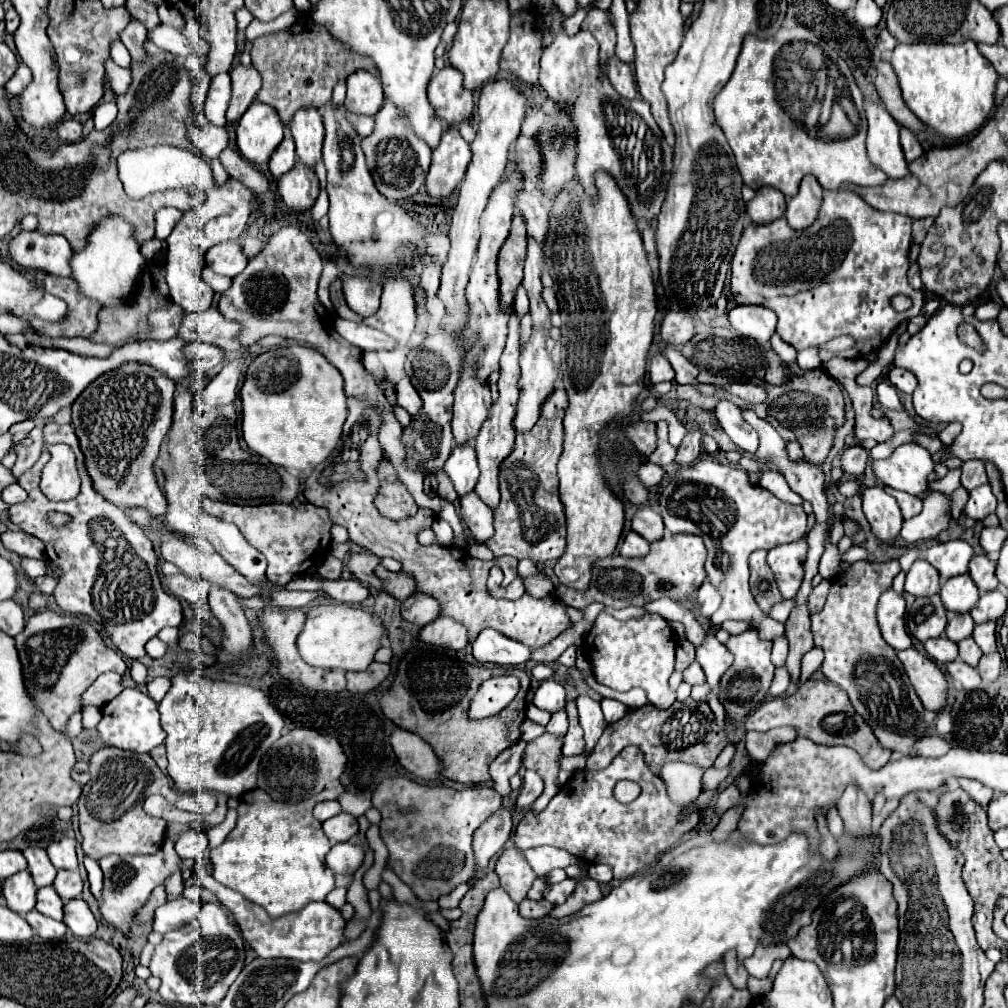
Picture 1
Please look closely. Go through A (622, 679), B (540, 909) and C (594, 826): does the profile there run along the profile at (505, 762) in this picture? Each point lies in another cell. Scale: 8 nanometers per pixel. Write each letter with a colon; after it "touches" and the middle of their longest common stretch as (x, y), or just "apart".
A: apart
B: apart
C: apart

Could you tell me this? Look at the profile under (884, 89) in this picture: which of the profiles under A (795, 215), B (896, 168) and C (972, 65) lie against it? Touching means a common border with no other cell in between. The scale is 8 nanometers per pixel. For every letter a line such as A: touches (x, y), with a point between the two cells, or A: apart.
A: apart
B: touches (890, 113)
C: touches (902, 96)

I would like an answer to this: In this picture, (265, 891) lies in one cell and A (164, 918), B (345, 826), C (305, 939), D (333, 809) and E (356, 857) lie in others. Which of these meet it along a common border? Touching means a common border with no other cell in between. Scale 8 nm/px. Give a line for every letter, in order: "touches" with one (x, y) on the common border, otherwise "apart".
A: apart
B: touches (326, 834)
C: touches (257, 903)
D: touches (314, 808)
E: touches (326, 862)

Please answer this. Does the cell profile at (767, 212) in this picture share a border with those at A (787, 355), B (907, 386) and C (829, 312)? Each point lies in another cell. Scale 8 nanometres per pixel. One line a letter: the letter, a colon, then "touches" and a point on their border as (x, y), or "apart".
A: apart
B: apart
C: touches (765, 223)

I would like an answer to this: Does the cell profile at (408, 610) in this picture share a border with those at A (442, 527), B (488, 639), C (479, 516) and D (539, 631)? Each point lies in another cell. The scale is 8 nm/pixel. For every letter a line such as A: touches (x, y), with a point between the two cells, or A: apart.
A: apart
B: apart
C: apart
D: touches (432, 597)

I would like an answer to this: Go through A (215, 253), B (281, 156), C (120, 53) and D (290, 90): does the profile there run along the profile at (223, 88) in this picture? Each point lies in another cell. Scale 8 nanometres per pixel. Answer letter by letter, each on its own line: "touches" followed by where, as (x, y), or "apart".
A: apart
B: apart
C: apart
D: apart

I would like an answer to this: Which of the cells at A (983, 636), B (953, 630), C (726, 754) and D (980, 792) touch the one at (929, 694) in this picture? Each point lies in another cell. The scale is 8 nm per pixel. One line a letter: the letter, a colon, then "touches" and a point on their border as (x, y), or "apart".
A: apart
B: apart
C: apart
D: apart

